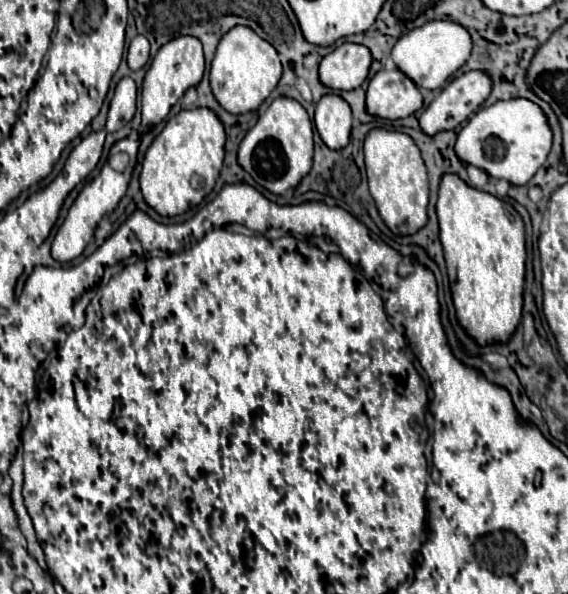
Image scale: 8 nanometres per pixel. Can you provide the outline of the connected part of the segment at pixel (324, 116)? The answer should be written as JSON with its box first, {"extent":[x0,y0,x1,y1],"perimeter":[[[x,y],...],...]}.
{"extent":[313,93,351,149],"perimeter":[[[327,93],[319,99],[313,121],[327,147],[343,149],[349,143],[351,107],[337,93]]]}

